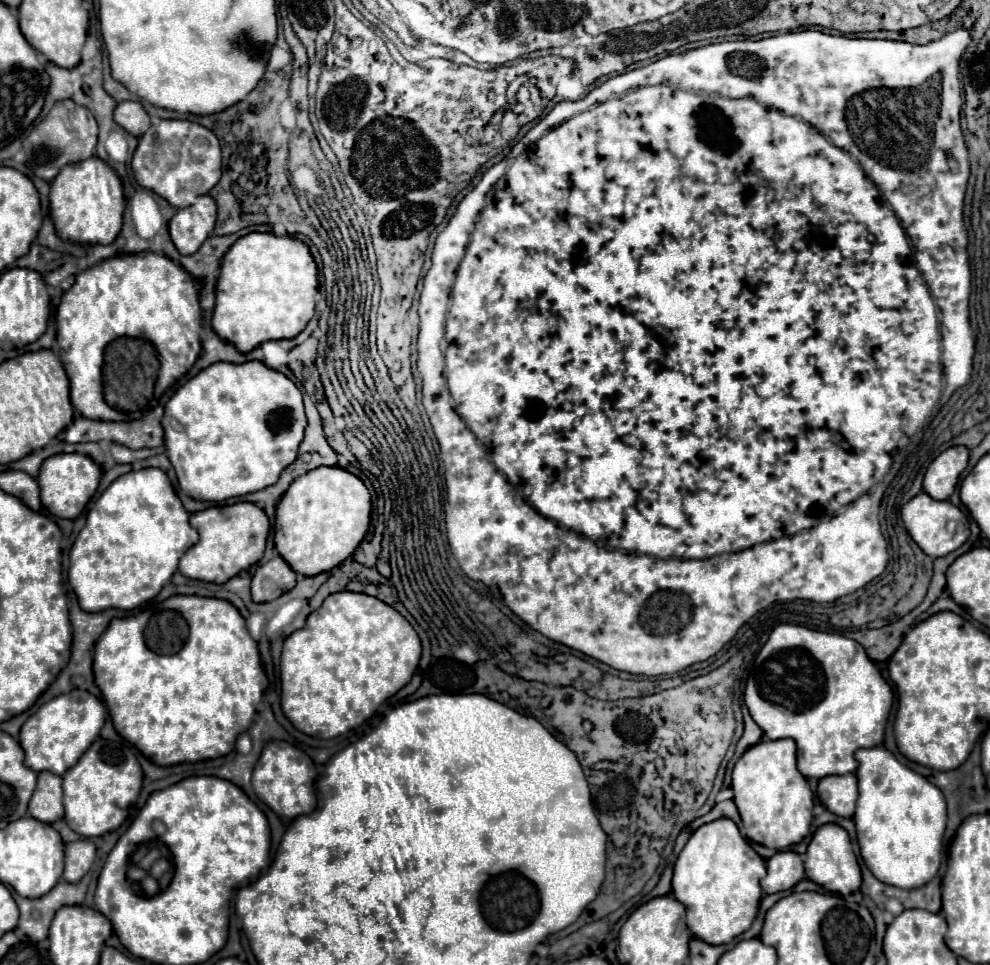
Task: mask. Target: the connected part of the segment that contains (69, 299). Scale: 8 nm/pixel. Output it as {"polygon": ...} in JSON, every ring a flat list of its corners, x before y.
{"polygon":[[158,252,112,256,76,274,76,282,64,292,56,310,58,357,70,380,74,410,94,420,124,422,124,416,104,400,101,373,106,345,118,336,146,338,156,346,160,358,156,388,170,388,182,378,202,350,202,286,202,280,188,276,180,264]]}

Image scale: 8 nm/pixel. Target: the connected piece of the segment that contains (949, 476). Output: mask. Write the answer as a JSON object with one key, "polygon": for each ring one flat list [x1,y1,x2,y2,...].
{"polygon":[[952,446,944,450,926,470,924,492,934,500,948,500,960,480,960,474,968,466,968,452,970,450,966,446]]}

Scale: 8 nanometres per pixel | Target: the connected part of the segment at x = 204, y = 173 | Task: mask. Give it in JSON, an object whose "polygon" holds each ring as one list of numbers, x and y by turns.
{"polygon":[[160,120,140,136,138,148,132,158,132,172,140,186,154,190,166,198,174,208,192,206,202,194,220,180,220,144,212,130,188,120]]}

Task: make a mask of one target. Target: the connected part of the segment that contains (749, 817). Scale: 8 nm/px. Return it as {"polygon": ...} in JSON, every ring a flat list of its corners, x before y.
{"polygon":[[792,738,760,740,760,744,748,748,734,766,732,790,748,840,784,850,790,844,798,844,810,832,814,796,796,768,796,742]]}

